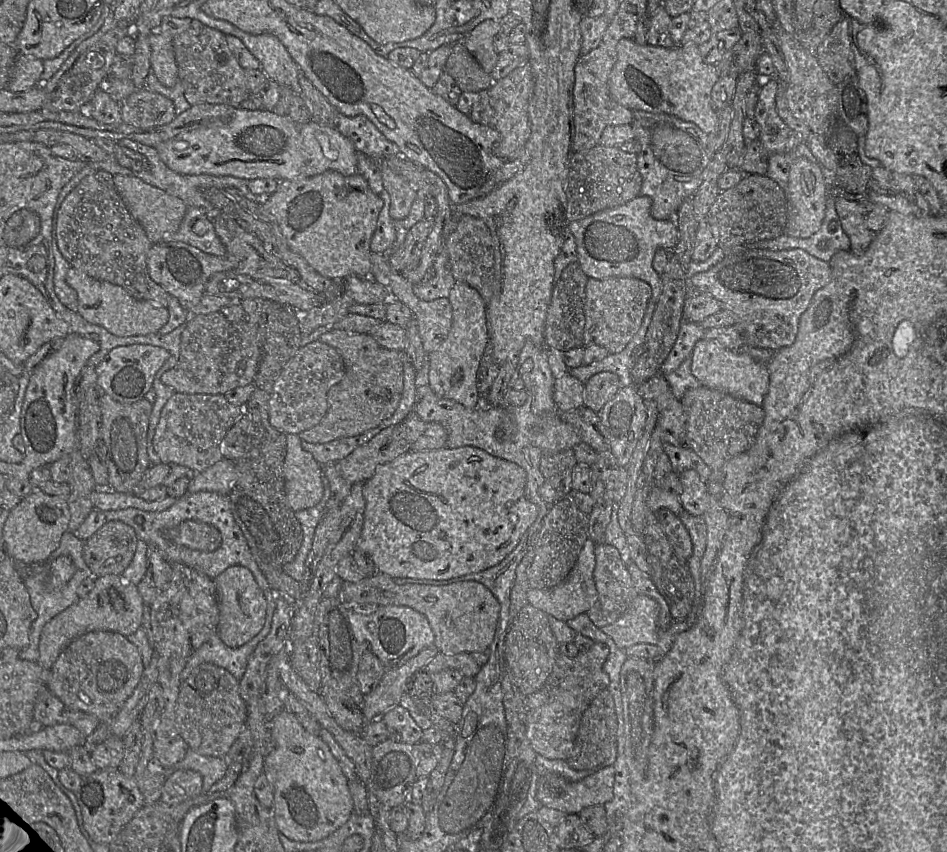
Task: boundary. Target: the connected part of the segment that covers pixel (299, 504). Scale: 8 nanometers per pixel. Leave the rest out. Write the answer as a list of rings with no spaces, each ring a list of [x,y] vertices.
[[[286,435],[284,460],[285,492],[287,502],[294,511],[316,506],[324,494],[322,466],[305,451],[298,435]]]

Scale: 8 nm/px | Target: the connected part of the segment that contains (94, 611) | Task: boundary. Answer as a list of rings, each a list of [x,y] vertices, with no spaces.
[[[105,575],[95,578],[95,581],[87,598],[80,599],[44,627],[37,660],[44,669],[51,670],[68,645],[86,633],[112,631],[127,637],[142,625],[144,603],[136,585],[129,583],[122,575]]]

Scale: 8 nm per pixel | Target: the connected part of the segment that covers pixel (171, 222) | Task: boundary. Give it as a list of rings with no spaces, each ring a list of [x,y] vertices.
[[[115,174],[113,182],[129,213],[144,228],[152,243],[160,242],[165,235],[179,228],[188,207],[180,198],[134,176]]]

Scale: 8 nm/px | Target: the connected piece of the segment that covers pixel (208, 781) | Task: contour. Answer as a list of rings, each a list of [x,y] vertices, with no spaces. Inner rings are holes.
[[[189,750],[184,759],[174,769],[194,770],[200,773],[203,778],[202,792],[207,792],[214,783],[224,777],[227,770],[227,763],[225,756],[205,756]]]

